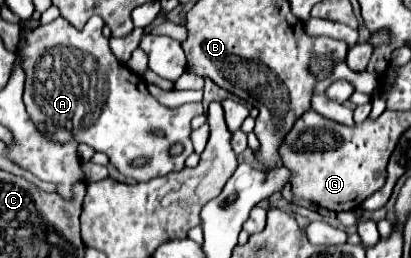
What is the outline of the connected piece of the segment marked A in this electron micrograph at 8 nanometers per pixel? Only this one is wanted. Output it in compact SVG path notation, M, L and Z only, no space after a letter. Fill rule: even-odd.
M91 16L83 30L77 30L65 18L57 18L51 24L37 26L25 34L25 42L21 46L23 52L23 68L27 74L23 102L33 124L45 134L45 138L55 142L69 142L71 138L79 144L87 144L97 152L109 156L111 164L127 178L135 178L137 182L149 182L157 176L165 176L169 172L179 172L185 166L185 158L193 152L189 134L191 134L191 118L203 114L203 104L183 104L177 108L167 108L159 104L145 86L145 78L123 68L123 64L111 54L109 40L103 36L105 22L99 16ZM173 144L181 144L183 152L171 156L169 150ZM137 160L147 160L143 166L135 166Z

